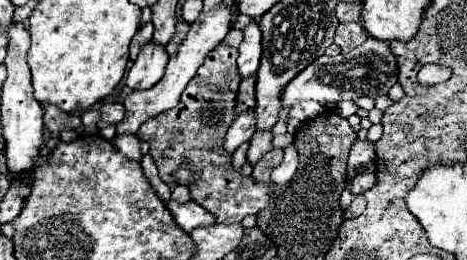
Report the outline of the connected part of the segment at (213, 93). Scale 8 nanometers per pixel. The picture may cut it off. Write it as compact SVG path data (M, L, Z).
M219 44L211 54L207 54L199 72L189 80L179 104L167 112L161 112L159 116L153 116L137 132L141 140L149 142L151 146L149 154L153 156L163 182L173 184L175 172L181 164L187 164L189 168L193 168L195 182L191 184L191 198L203 208L207 208L207 212L211 212L215 216L215 222L219 224L241 222L245 216L261 212L269 204L269 198L275 190L273 184L255 182L253 176L241 176L241 172L237 172L231 164L231 152L223 152L223 136L227 134L227 128L235 120L235 96L239 92L239 82L241 82L241 76L237 72L237 48Z

